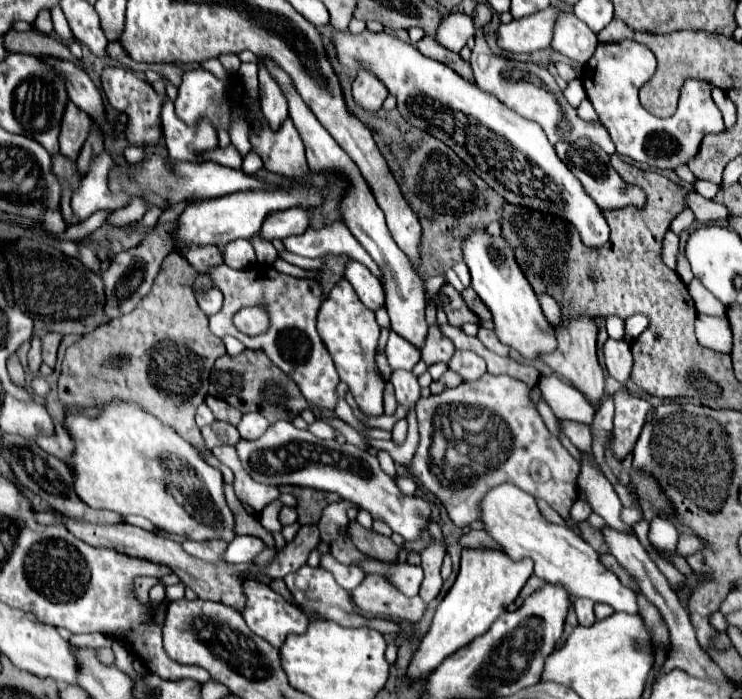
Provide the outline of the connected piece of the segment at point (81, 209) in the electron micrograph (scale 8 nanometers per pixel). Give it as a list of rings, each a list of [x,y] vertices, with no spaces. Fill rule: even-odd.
[[[108,153],[96,157],[90,165],[88,175],[84,177],[80,189],[72,195],[72,211],[74,215],[84,221],[98,209],[120,209],[126,205],[126,195],[112,195],[108,189],[108,173],[114,161]]]

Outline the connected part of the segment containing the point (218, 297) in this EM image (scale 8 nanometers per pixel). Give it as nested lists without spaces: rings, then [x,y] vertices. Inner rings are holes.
[[[208,289],[200,299],[198,299],[198,307],[206,313],[206,315],[214,315],[220,307],[222,307],[222,293],[220,289]]]

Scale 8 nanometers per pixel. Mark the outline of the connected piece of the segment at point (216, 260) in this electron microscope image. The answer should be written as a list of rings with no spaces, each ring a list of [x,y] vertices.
[[[206,245],[206,249],[186,249],[186,253],[182,253],[184,257],[188,257],[190,265],[194,265],[194,269],[198,269],[200,273],[210,271],[214,265],[222,265],[222,253],[218,247]]]

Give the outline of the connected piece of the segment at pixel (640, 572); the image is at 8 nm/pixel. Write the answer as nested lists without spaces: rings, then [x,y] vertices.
[[[604,527],[604,529],[602,529],[602,537],[604,537],[604,541],[606,541],[610,553],[620,561],[620,565],[624,565],[624,567],[628,569],[628,573],[638,579],[638,585],[640,585],[642,595],[644,595],[648,601],[652,601],[652,603],[660,609],[660,613],[662,613],[662,617],[664,617],[664,621],[666,621],[666,625],[668,625],[668,629],[670,629],[670,643],[672,643],[674,649],[672,649],[672,653],[666,657],[662,669],[656,673],[656,677],[662,675],[662,673],[668,673],[668,671],[674,669],[674,667],[678,667],[678,669],[684,669],[686,673],[690,673],[690,675],[694,675],[694,677],[698,677],[698,679],[710,679],[710,681],[714,681],[714,683],[720,683],[720,681],[724,679],[724,671],[722,671],[722,669],[708,657],[708,653],[700,647],[688,611],[682,607],[678,595],[670,589],[666,577],[660,573],[660,569],[656,567],[656,563],[648,557],[648,553],[646,553],[646,549],[640,545],[640,541],[638,541],[636,537],[622,535],[622,533],[618,533],[618,531],[610,529],[610,527]]]

